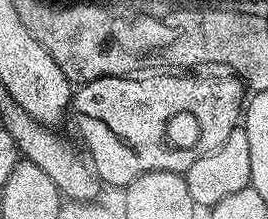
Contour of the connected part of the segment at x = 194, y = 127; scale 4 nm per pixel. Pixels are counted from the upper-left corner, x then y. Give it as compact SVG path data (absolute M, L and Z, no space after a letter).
M143 74L121 77L101 77L80 83L74 89L69 121L87 147L89 164L104 185L112 184L126 189L139 176L147 172L186 173L197 158L205 158L217 150L236 128L244 103L245 88L234 75L223 74L220 80L206 80L199 74Z

